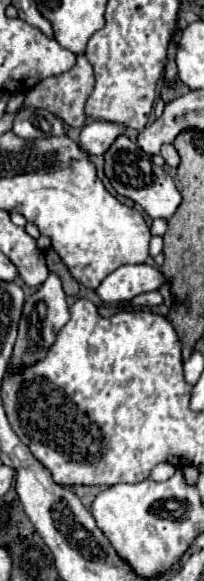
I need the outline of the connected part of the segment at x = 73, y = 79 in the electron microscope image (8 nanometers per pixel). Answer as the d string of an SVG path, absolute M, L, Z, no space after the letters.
M85 55L77 57L77 63L71 71L55 77L55 79L45 79L39 85L35 85L23 101L23 107L33 107L33 109L45 109L53 113L55 117L63 119L71 127L83 127L85 125L85 101L89 99L89 93L93 93L95 77L93 77L93 67L89 65Z

